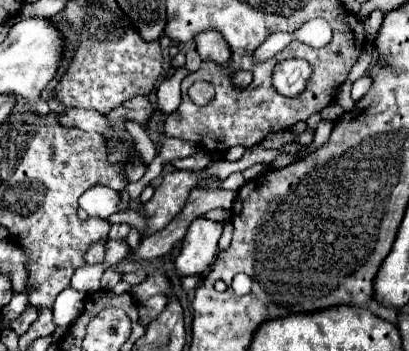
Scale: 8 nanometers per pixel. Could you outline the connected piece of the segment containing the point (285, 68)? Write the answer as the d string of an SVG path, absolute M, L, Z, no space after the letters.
M285 59L275 65L271 83L283 97L299 97L311 77L311 65L305 59Z

